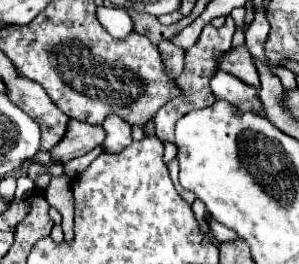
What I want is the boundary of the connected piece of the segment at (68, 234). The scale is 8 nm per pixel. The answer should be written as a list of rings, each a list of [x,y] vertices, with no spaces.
[[[52,177],[48,189],[46,189],[46,201],[50,207],[54,207],[62,215],[62,231],[64,241],[70,243],[74,239],[74,205],[72,205],[72,191],[70,191],[70,179],[66,177]]]

